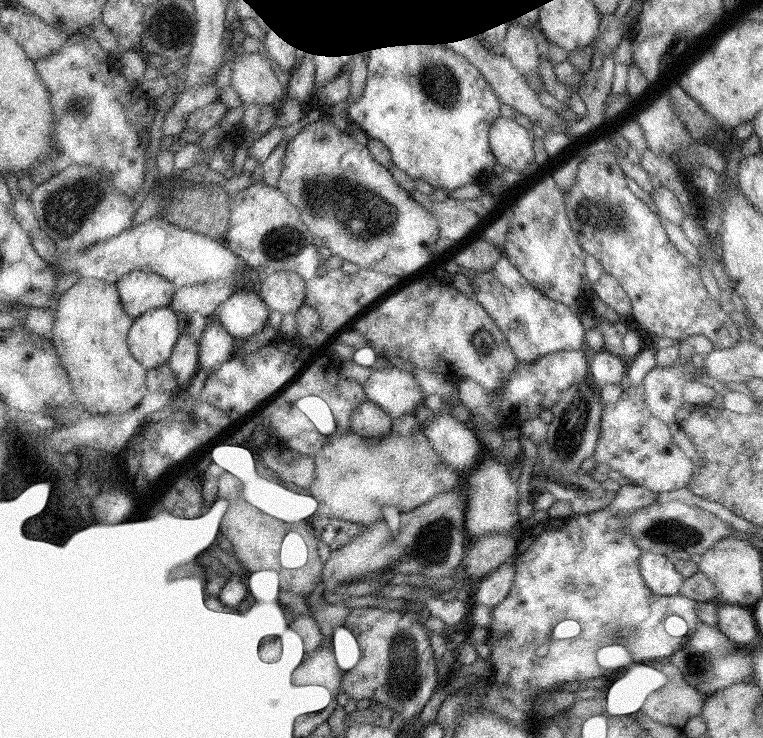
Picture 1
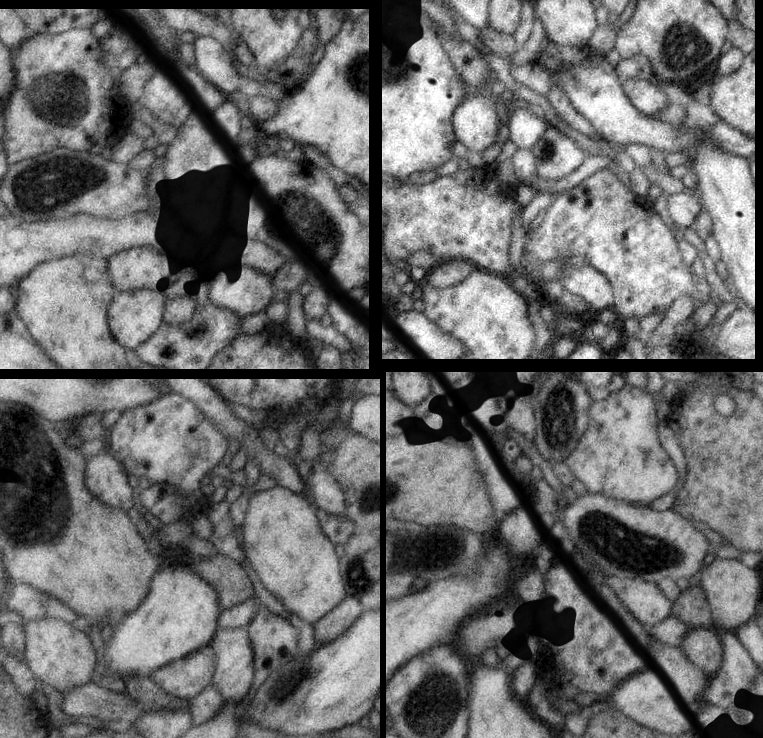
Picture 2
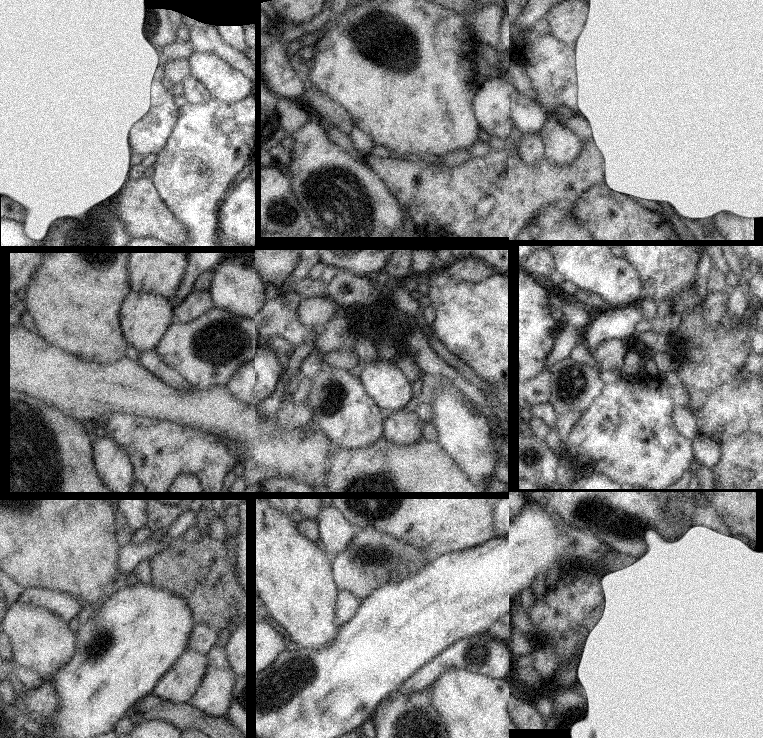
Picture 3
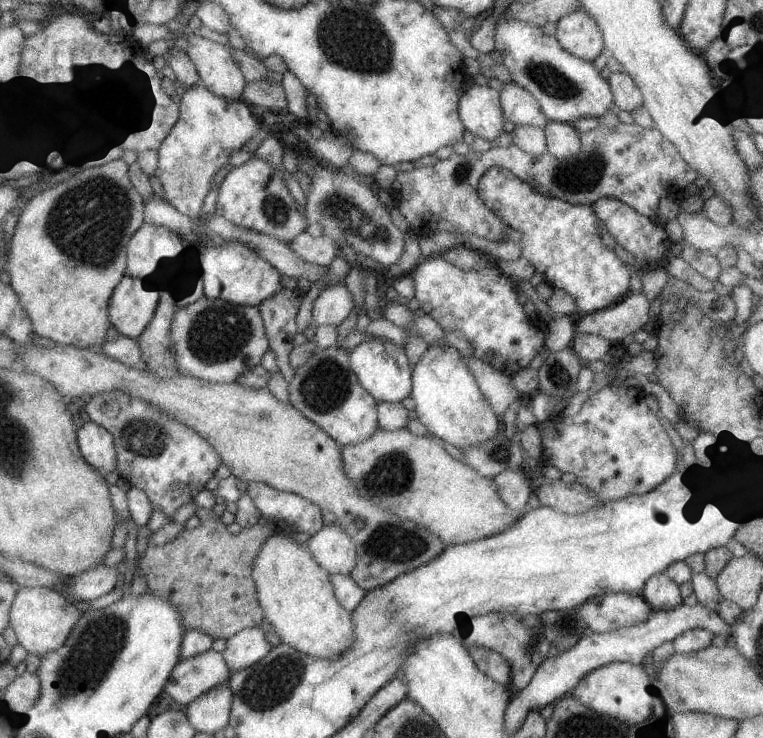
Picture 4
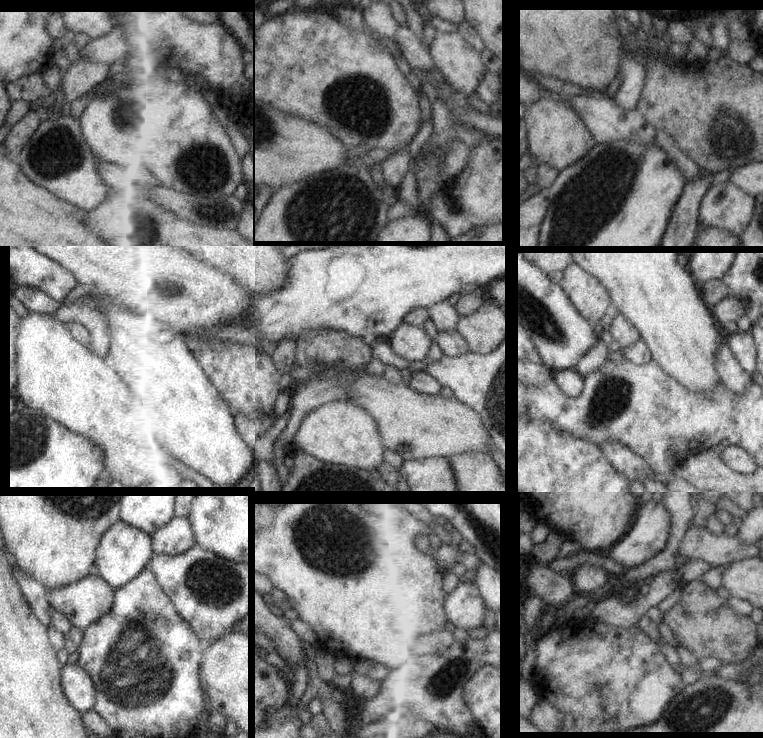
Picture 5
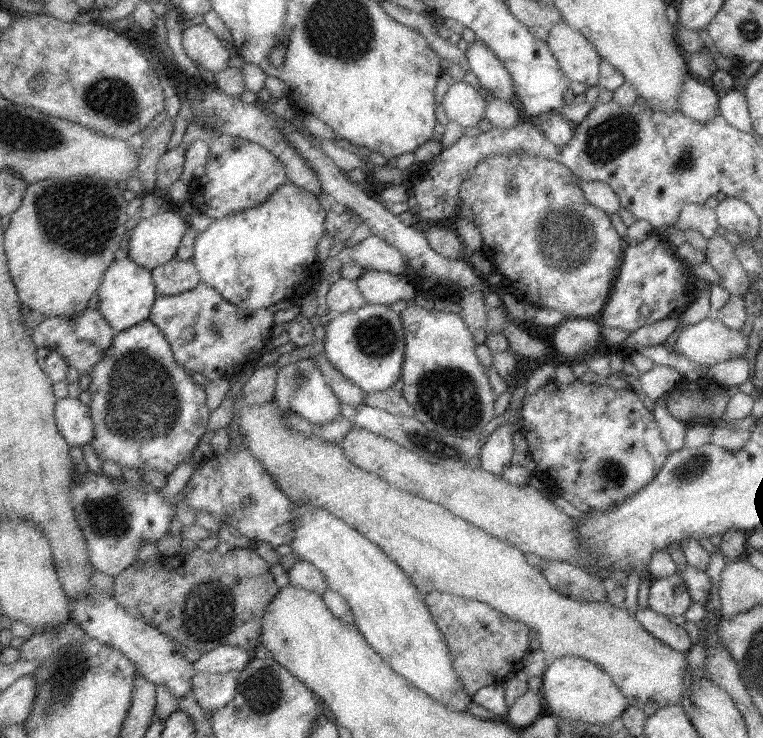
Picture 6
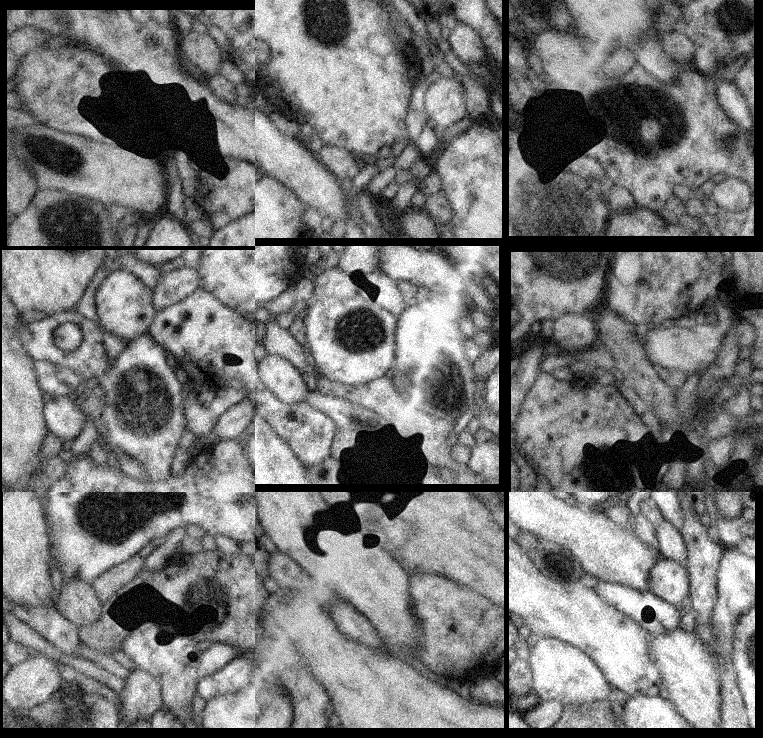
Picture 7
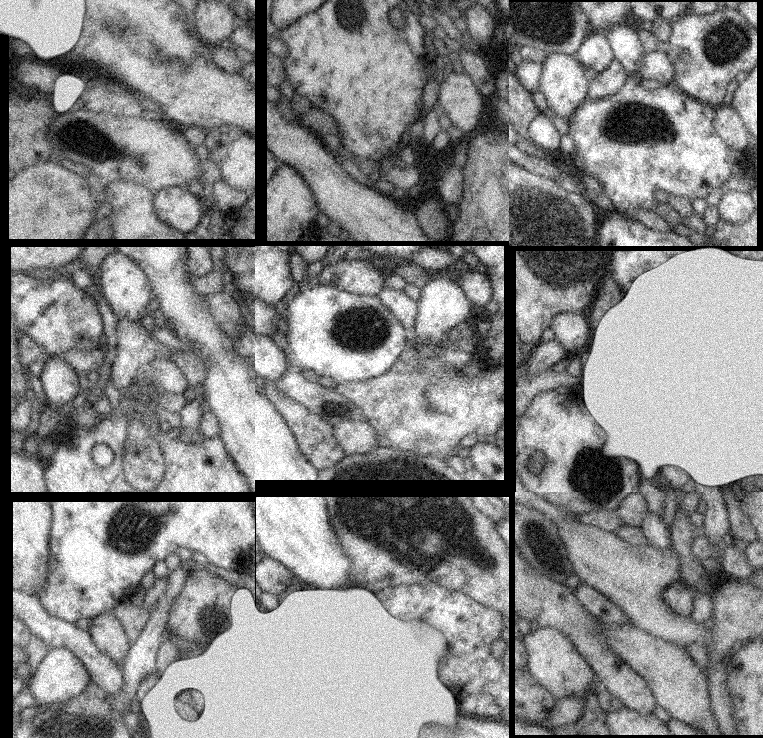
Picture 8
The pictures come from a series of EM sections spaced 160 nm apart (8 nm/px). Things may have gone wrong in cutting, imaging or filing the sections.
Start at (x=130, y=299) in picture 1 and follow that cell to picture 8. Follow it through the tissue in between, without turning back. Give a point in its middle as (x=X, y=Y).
(x=177, y=207)

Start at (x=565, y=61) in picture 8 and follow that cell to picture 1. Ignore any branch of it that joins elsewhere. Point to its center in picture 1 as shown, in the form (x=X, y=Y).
(x=566, y=16)

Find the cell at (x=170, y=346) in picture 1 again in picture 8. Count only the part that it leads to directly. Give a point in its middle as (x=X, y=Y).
(x=125, y=285)

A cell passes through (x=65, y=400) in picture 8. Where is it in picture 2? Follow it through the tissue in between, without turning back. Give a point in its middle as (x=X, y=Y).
(x=107, y=477)

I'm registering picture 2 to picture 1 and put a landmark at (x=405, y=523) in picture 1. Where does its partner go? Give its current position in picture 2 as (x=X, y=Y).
(x=429, y=526)

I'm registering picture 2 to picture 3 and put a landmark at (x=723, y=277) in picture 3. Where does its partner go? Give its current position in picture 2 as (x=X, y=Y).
(x=696, y=277)

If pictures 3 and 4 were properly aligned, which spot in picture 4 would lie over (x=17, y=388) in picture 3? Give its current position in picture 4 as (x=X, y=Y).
(x=8, y=382)

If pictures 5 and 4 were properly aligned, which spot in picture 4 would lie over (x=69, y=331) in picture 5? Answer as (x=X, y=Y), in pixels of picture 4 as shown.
(x=314, y=577)

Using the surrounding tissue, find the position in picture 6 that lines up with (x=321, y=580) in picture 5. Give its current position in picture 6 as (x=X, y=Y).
(x=330, y=71)

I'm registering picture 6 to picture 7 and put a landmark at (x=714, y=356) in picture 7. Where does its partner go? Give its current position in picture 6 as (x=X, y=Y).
(x=709, y=356)

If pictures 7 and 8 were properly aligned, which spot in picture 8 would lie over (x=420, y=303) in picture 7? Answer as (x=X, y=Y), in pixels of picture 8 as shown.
(x=427, y=300)

